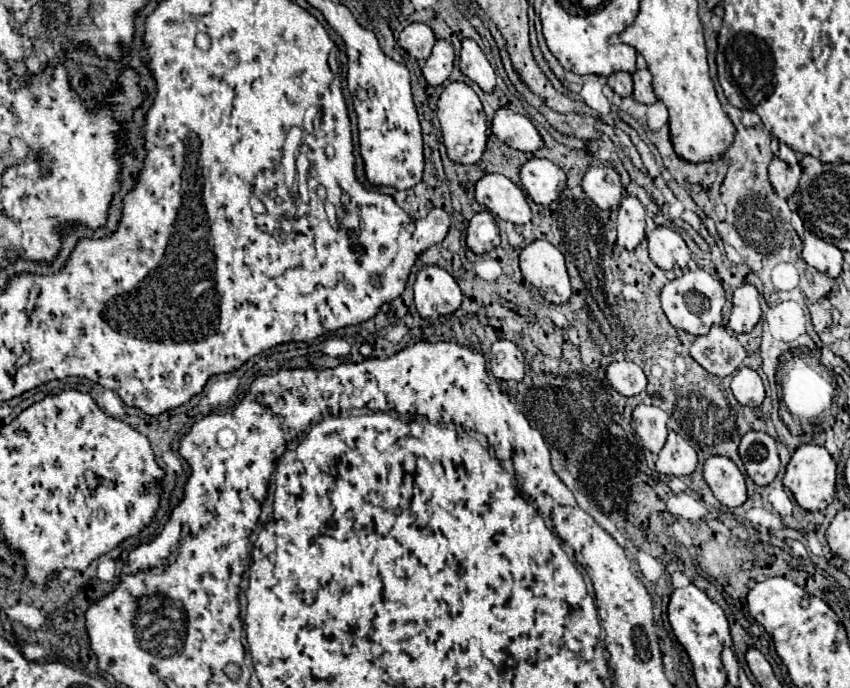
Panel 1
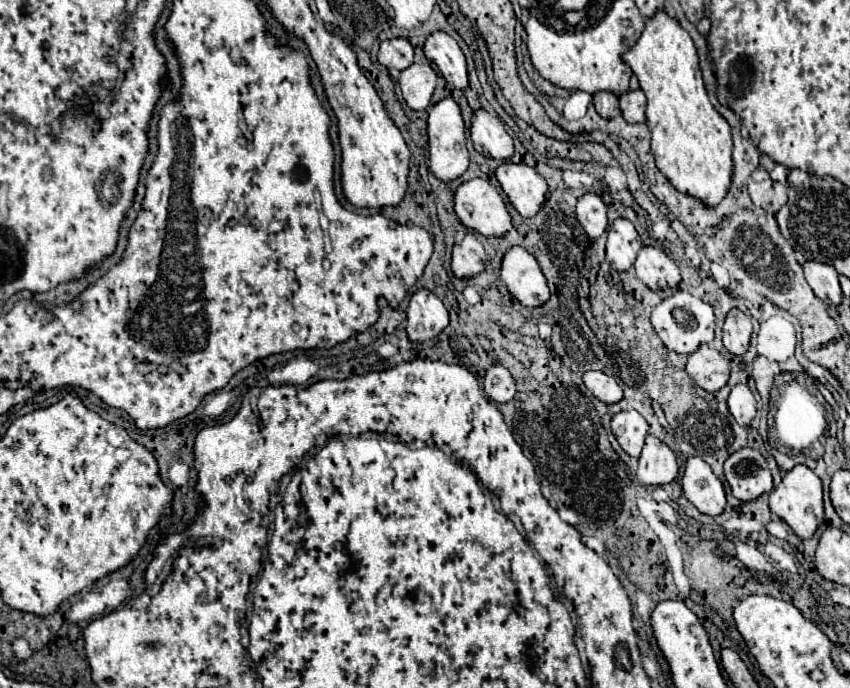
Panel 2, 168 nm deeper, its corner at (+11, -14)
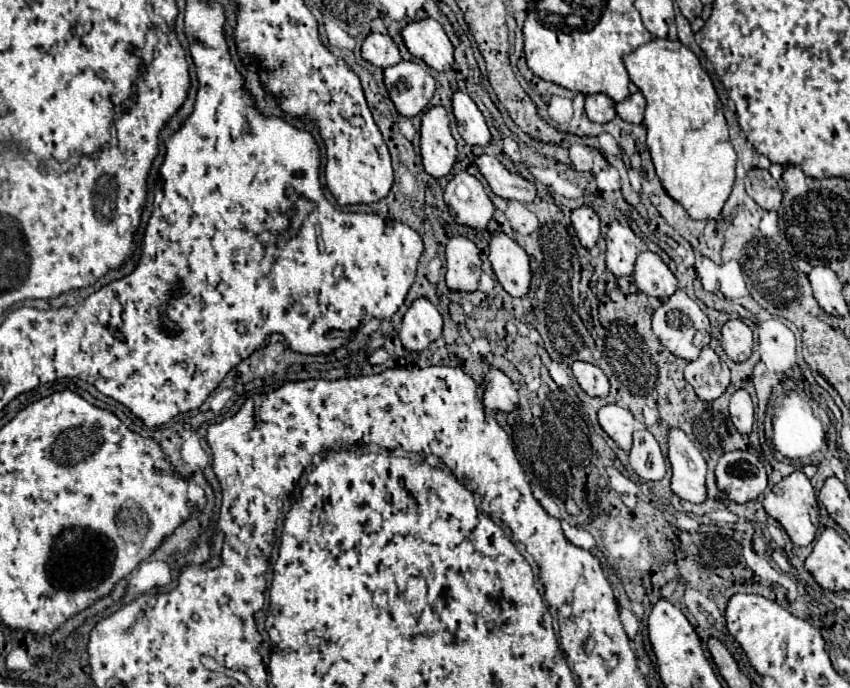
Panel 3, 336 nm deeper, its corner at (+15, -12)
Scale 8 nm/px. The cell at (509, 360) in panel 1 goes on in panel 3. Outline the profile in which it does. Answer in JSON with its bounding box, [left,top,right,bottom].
[484,370,518,412]

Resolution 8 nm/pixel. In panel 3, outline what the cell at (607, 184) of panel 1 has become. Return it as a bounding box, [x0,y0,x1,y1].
[570,206,600,250]

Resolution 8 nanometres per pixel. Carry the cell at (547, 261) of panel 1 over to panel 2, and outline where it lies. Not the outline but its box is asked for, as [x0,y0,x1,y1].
[500,246,550,308]

